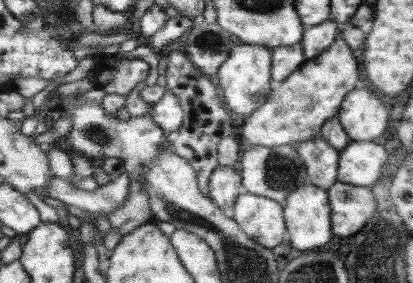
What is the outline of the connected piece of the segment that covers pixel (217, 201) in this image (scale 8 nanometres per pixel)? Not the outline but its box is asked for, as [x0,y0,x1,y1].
[209,164,247,210]

